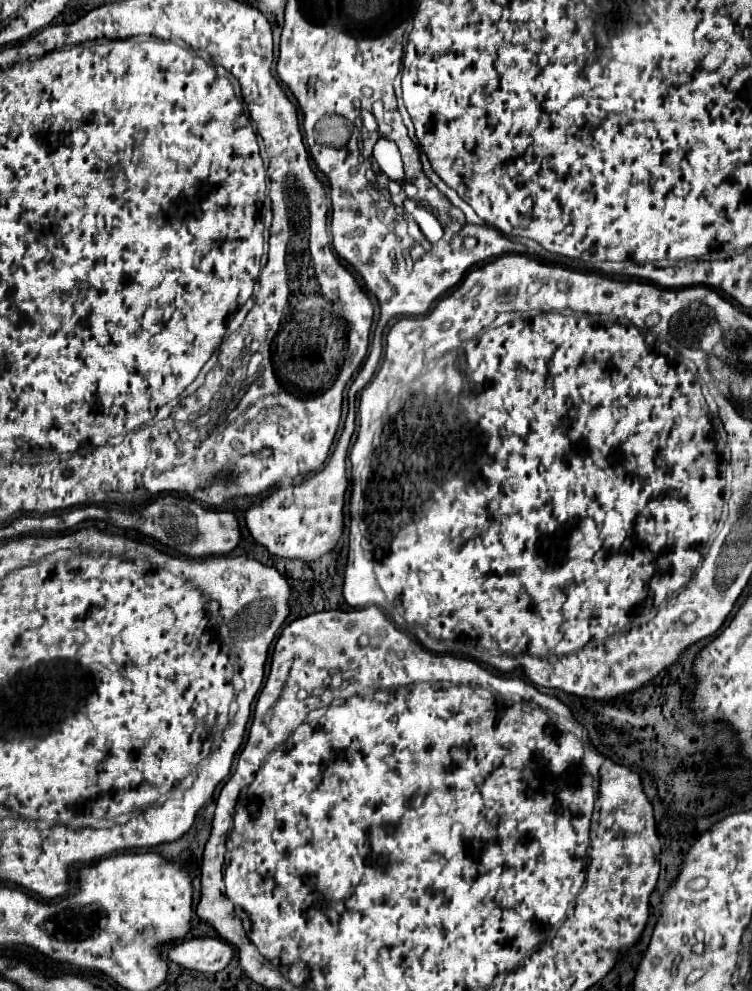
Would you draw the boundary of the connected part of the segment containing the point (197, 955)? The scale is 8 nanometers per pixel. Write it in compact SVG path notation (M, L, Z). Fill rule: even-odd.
M192 937L186 941L178 941L178 945L172 945L168 957L170 961L186 969L218 973L232 961L234 947L216 937Z

